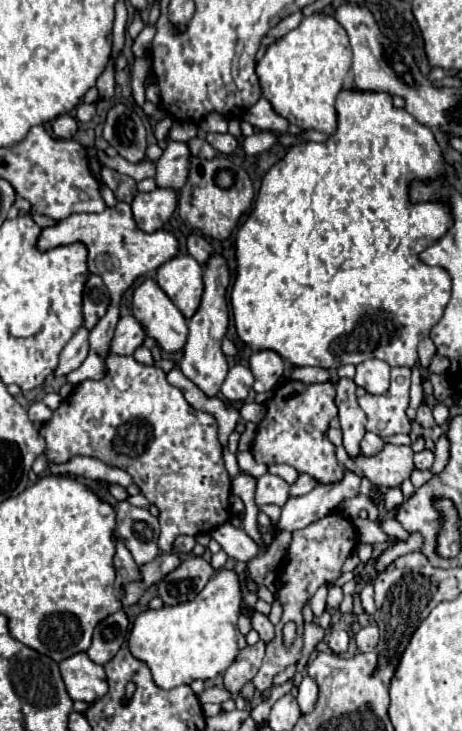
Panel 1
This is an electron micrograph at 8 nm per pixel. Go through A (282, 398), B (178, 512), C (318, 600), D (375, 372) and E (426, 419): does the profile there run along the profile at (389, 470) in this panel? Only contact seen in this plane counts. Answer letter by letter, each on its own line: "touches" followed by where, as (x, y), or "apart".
A: touches (338, 460)
B: apart
C: apart
D: apart
E: apart

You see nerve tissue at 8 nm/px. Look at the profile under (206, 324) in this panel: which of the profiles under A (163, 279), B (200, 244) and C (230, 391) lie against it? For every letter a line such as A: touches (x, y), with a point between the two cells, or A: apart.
A: touches (201, 293)
B: touches (208, 258)
C: touches (225, 378)

